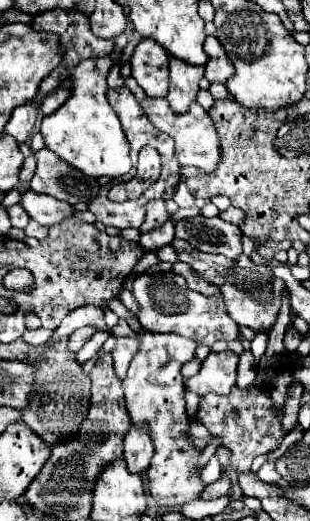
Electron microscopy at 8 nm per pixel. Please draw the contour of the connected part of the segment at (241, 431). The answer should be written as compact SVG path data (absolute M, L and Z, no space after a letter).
M249 385L249 387L235 387L227 397L219 397L209 393L199 401L199 409L193 415L193 423L207 425L209 433L221 439L221 445L229 449L229 461L235 473L245 473L251 469L251 463L259 455L267 455L275 451L283 437L289 433L281 425L283 411L275 411L271 399L271 385Z

